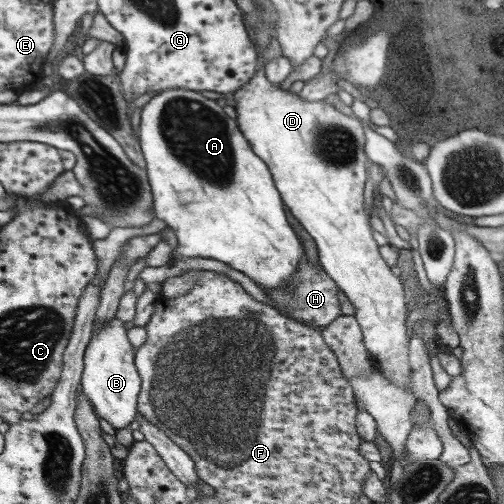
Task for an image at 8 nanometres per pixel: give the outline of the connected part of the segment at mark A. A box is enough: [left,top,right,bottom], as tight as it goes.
[139,89,304,292]

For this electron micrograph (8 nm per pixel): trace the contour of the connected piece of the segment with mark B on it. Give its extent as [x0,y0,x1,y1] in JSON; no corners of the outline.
[82,317,142,430]

